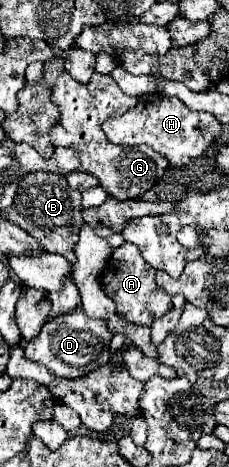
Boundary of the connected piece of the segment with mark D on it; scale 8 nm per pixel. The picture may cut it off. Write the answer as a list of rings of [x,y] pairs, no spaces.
[[[76,309],[64,317],[56,317],[54,321],[48,321],[34,341],[22,341],[20,345],[24,347],[28,359],[46,365],[52,373],[60,377],[76,379],[108,363],[110,339],[112,339],[112,331],[108,329],[106,321],[90,319],[82,309]]]

